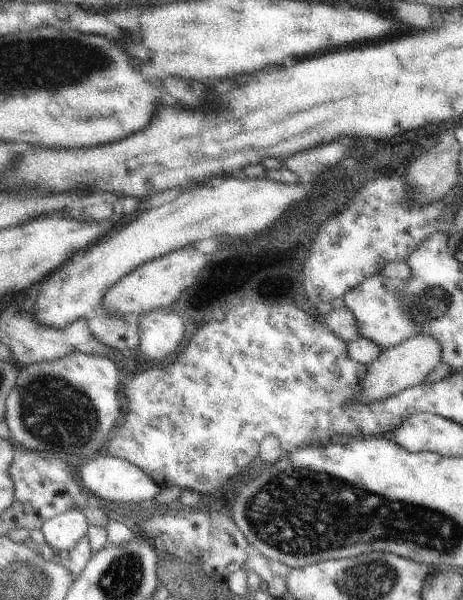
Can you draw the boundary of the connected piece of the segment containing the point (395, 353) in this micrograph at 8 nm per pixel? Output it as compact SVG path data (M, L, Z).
M432 335L412 336L402 343L385 349L380 353L380 357L368 365L368 373L360 381L362 391L354 395L354 401L356 403L376 403L408 387L418 385L426 379L440 361L442 361L442 345Z

